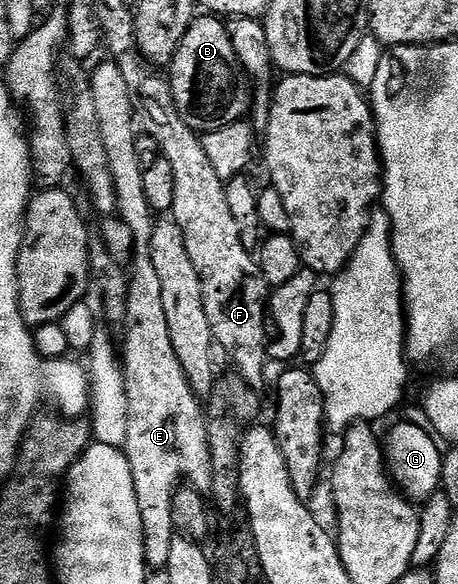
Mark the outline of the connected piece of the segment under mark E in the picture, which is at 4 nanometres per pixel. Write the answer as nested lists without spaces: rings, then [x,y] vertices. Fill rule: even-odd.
[[[105,60],[95,71],[91,71],[94,88],[94,108],[98,112],[98,129],[102,132],[102,145],[106,147],[106,156],[110,160],[110,172],[114,172],[114,192],[118,192],[116,214],[130,227],[134,234],[136,253],[132,255],[132,264],[128,276],[128,295],[126,296],[126,320],[122,327],[122,365],[124,383],[126,384],[126,404],[130,408],[130,424],[126,431],[124,455],[128,458],[130,472],[134,476],[134,492],[138,496],[138,512],[142,512],[142,532],[144,533],[144,560],[149,567],[160,568],[165,565],[170,553],[170,544],[174,535],[172,529],[172,497],[176,487],[185,482],[201,492],[211,491],[212,465],[208,451],[208,423],[206,410],[201,399],[190,388],[178,356],[174,356],[174,344],[170,344],[170,328],[166,328],[166,311],[162,305],[162,279],[154,269],[154,260],[150,260],[150,236],[154,236],[157,219],[146,200],[146,191],[142,185],[142,171],[138,168],[138,123],[130,104],[130,88],[122,77],[119,66],[111,60]]]

